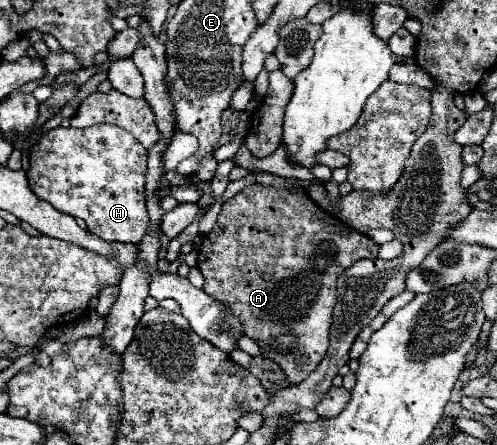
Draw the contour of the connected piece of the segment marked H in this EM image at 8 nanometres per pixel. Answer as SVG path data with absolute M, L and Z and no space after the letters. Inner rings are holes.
M55 127L31 149L31 167L27 177L39 199L51 203L61 213L83 219L87 229L103 241L137 245L149 225L143 189L145 171L147 149L121 127Z

